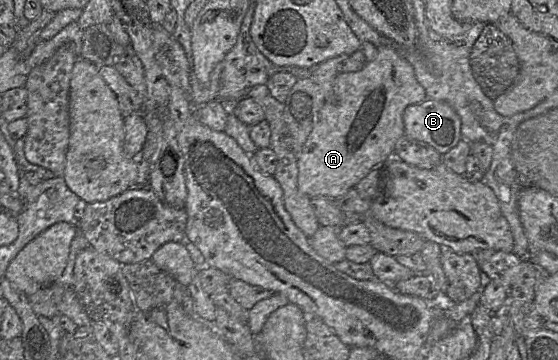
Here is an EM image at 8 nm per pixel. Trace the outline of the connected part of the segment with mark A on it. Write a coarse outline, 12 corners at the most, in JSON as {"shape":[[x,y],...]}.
{"shape":[[382,43],[340,73],[298,157],[298,190],[339,199],[394,156],[427,99]]}

